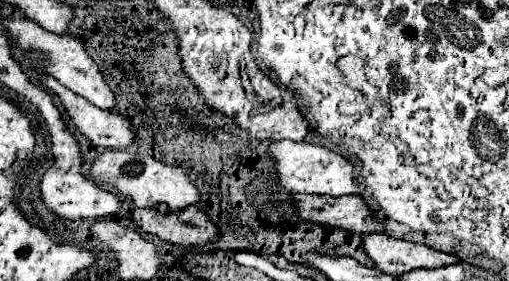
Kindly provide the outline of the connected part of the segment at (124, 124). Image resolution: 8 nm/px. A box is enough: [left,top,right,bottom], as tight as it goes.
[40,76,136,150]

